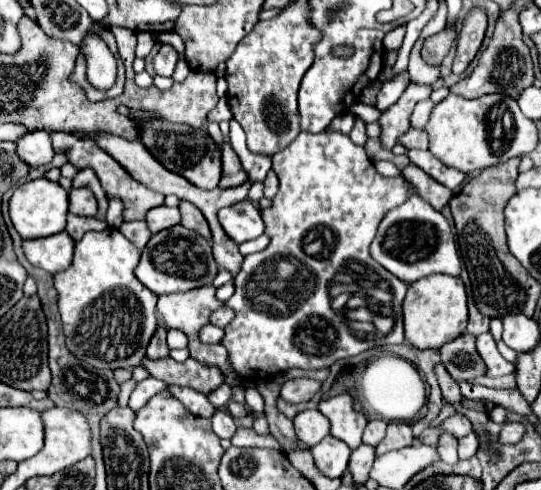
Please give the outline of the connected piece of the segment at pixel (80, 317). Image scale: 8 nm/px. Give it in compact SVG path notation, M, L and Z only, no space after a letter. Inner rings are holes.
M92 231L86 233L74 251L74 261L68 269L54 275L54 285L58 289L60 301L60 317L64 325L66 345L78 359L86 361L88 365L96 365L102 369L132 369L138 367L146 357L146 347L156 333L158 327L158 313L156 313L156 295L150 293L134 275L134 269L140 261L140 251L118 231Z

